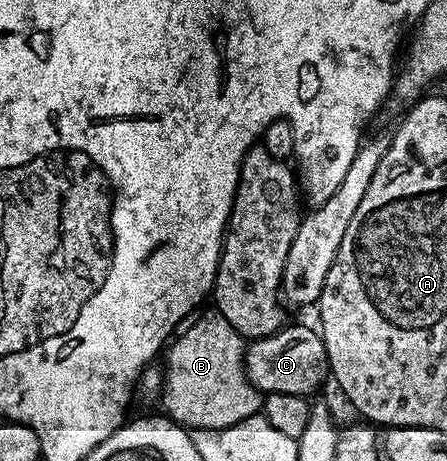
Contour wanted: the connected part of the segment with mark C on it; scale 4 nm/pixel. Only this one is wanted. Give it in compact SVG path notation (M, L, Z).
M285 325L269 338L257 338L247 343L244 370L256 389L264 394L290 392L290 396L312 396L329 377L328 353L323 337L308 326Z

